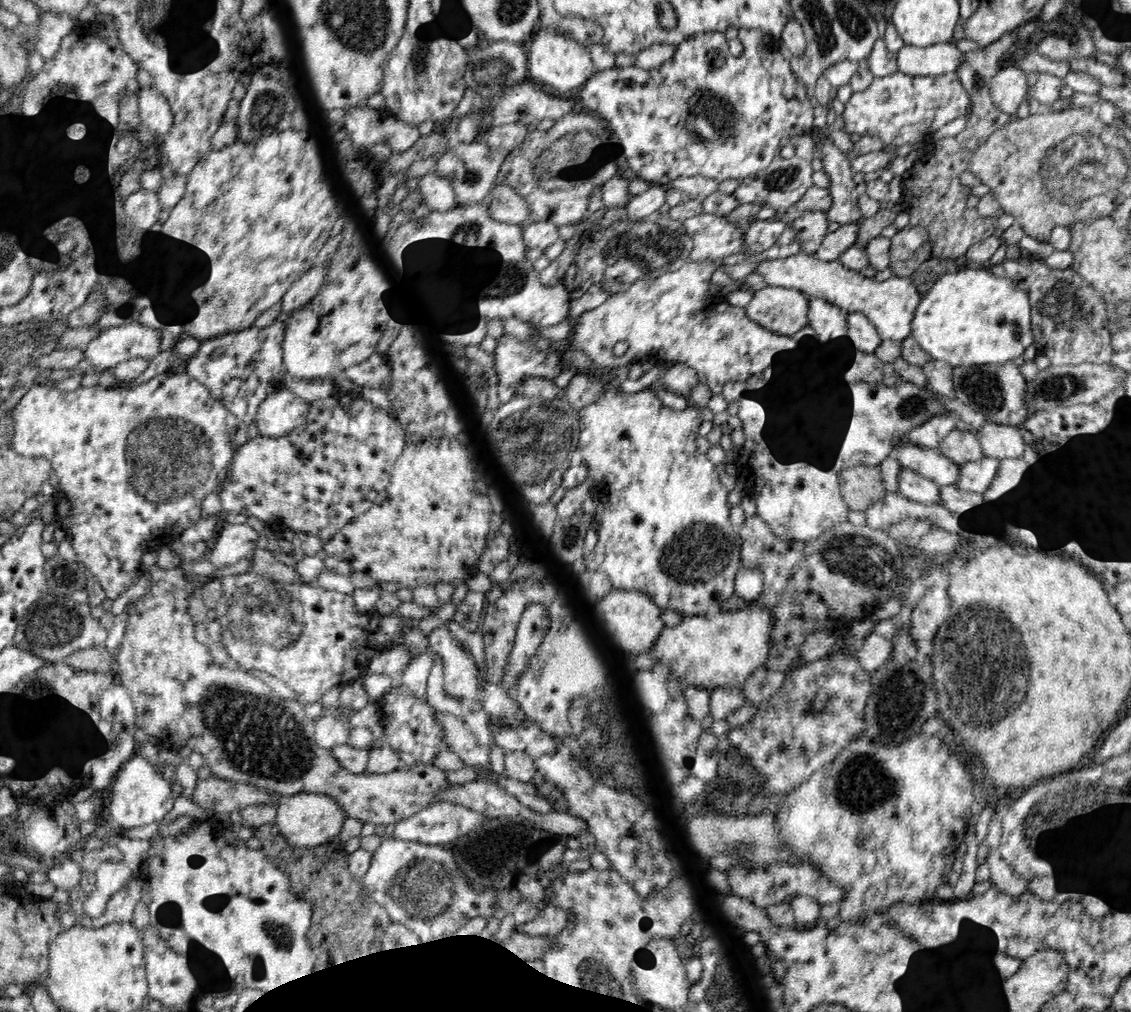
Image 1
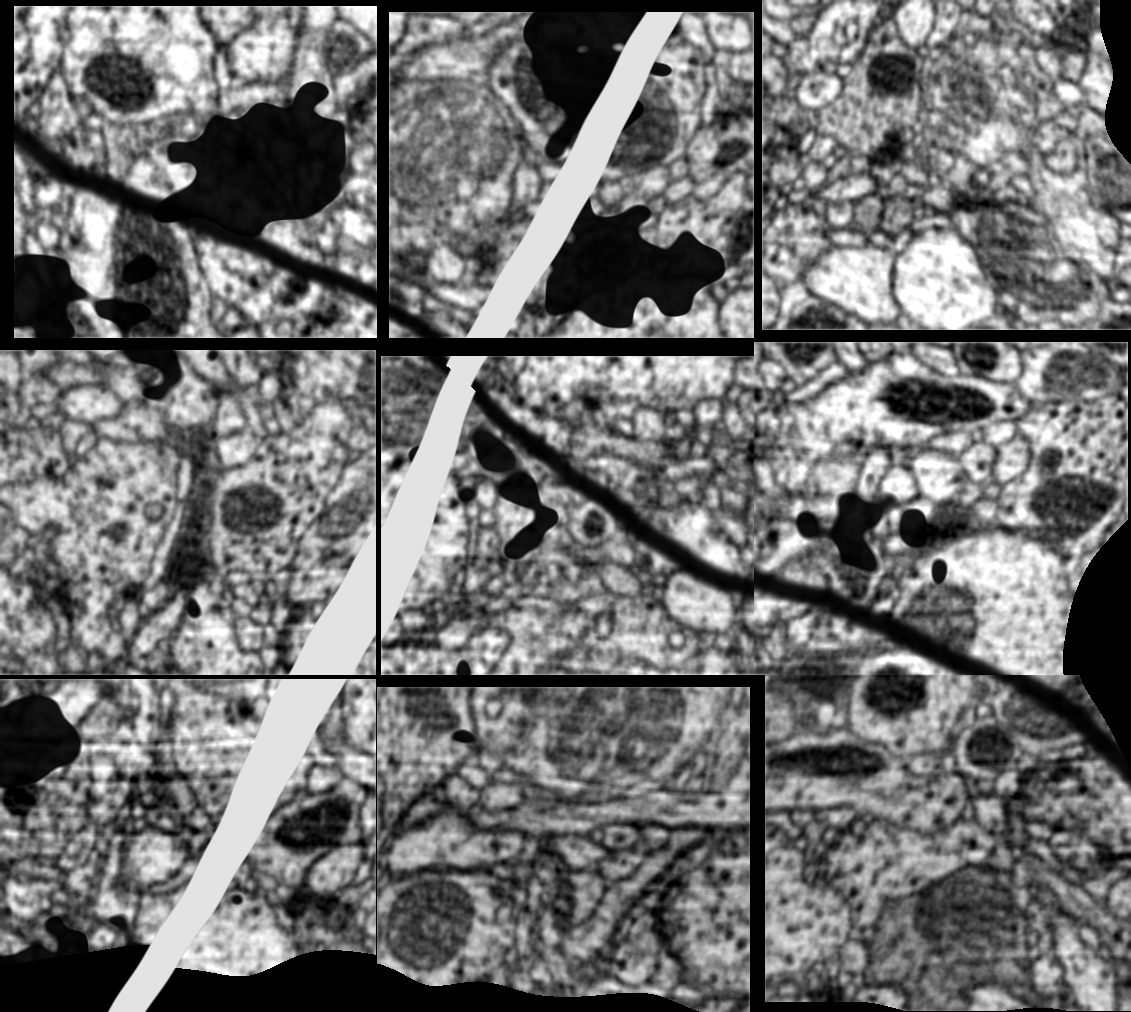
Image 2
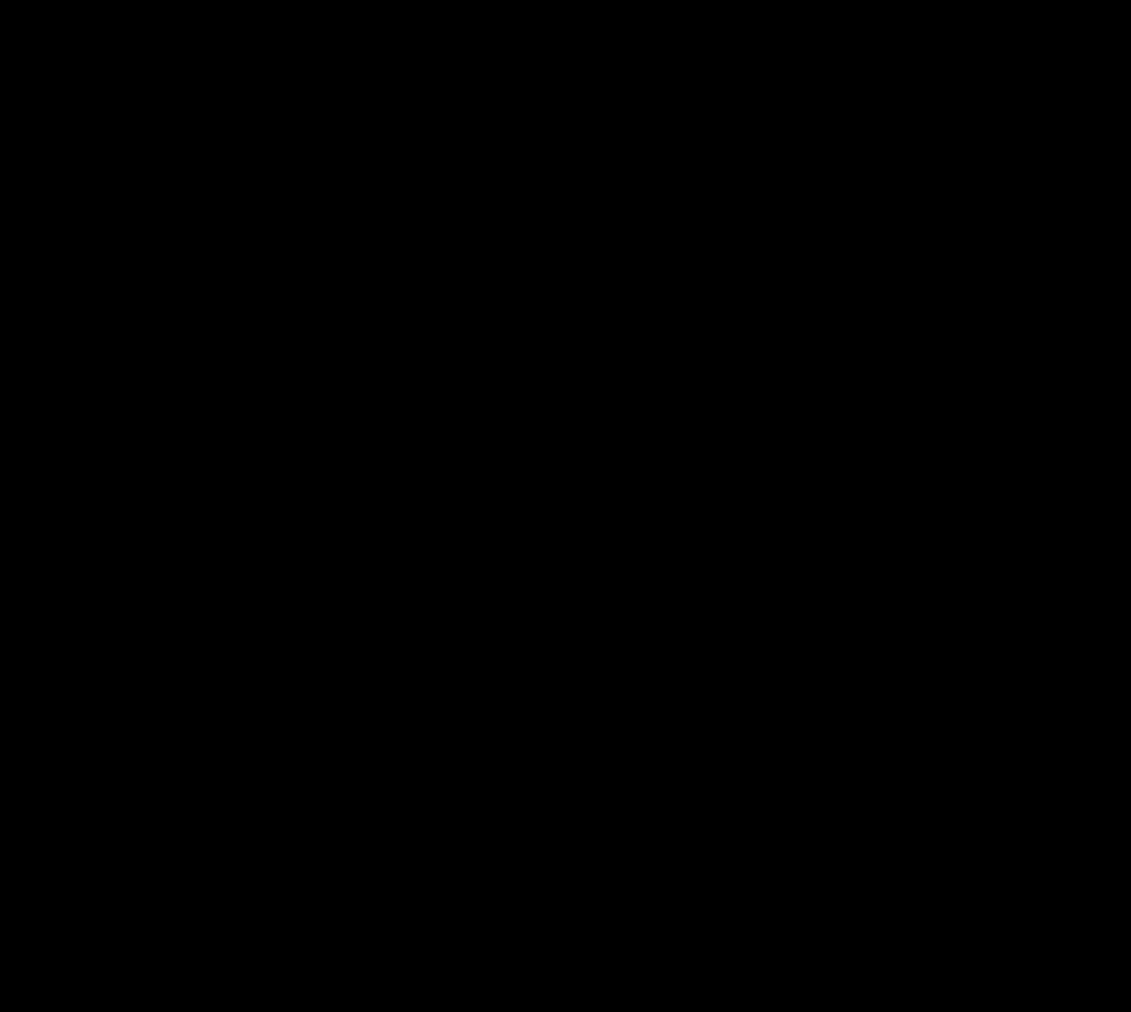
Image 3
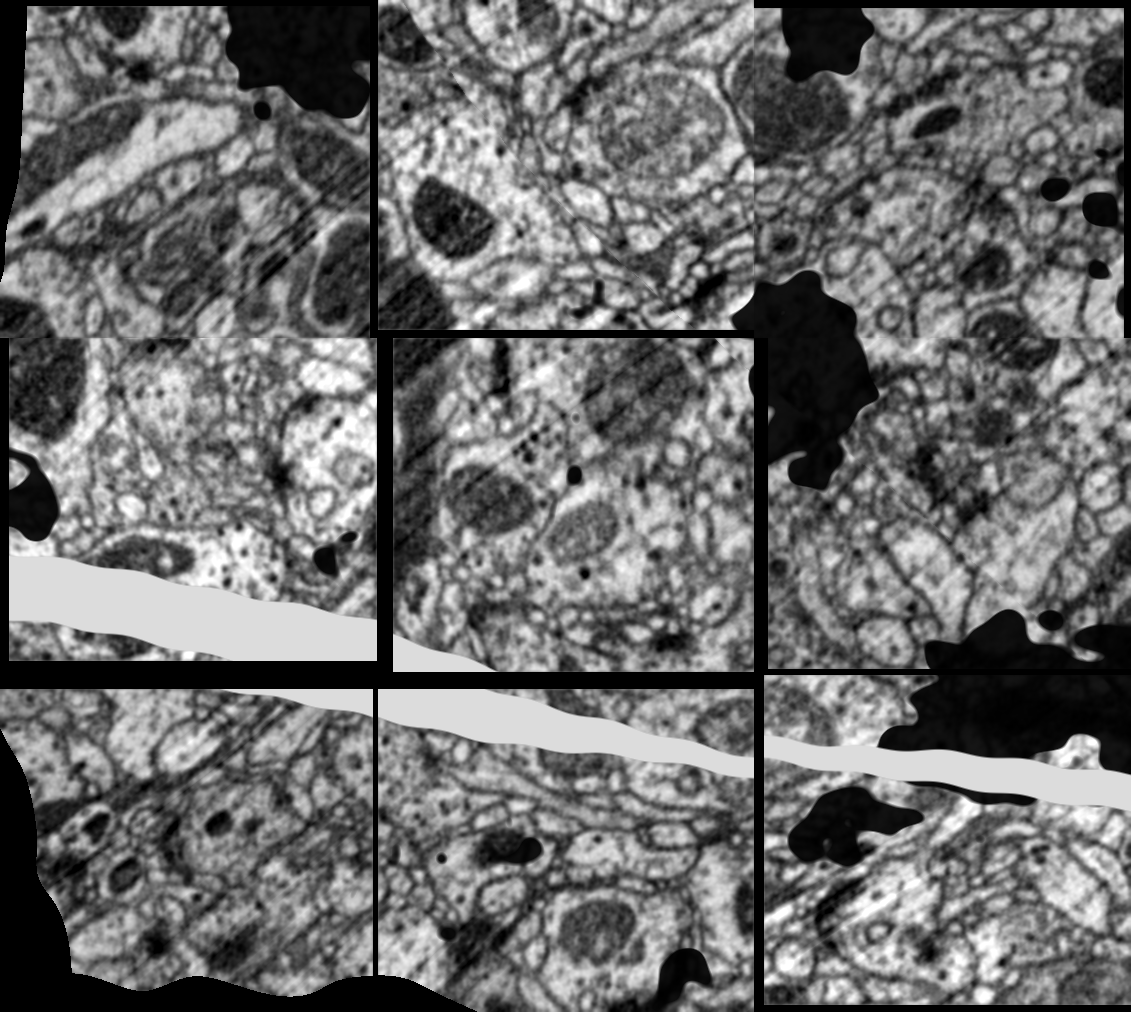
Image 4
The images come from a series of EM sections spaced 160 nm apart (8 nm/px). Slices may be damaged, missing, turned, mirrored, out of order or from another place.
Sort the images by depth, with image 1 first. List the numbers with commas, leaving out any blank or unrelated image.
1, 2, 4

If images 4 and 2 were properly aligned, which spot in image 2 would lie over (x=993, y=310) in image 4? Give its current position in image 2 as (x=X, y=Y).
(x=811, y=295)

